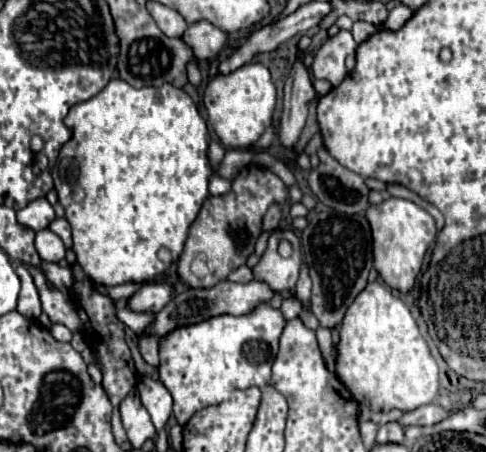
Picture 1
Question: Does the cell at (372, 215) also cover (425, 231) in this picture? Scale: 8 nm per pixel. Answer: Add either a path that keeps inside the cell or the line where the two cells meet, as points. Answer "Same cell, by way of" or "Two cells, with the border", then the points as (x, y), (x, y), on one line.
Same cell, by way of (407, 240)

